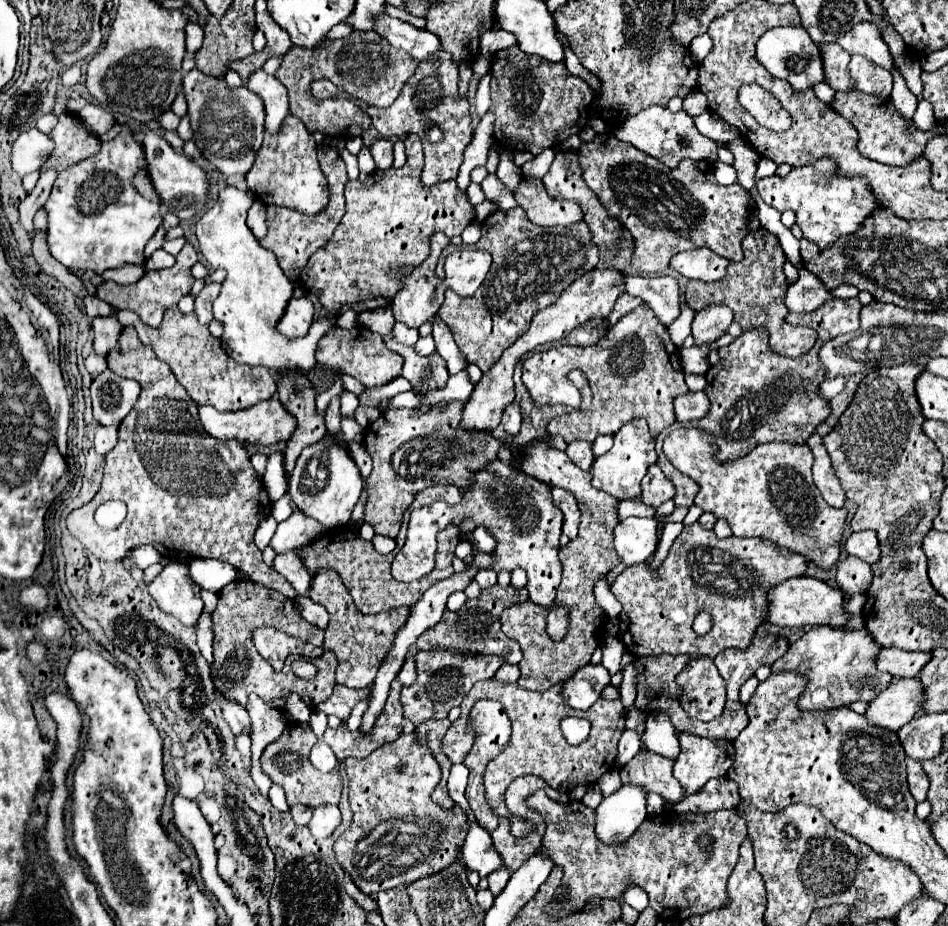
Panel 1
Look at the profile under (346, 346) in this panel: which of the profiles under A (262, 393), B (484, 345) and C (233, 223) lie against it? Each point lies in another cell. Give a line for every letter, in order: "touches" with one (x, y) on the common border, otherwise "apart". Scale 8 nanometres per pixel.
A: apart
B: apart
C: touches (317, 345)

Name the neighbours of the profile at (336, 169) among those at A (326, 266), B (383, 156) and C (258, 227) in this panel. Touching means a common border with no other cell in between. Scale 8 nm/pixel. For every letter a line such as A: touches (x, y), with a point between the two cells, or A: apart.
A: touches (330, 236)
B: apart
C: touches (265, 224)

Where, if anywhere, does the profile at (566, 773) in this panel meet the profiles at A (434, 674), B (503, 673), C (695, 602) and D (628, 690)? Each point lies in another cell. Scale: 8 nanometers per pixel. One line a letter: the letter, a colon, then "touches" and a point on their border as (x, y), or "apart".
A: touches (471, 687)
B: touches (503, 681)
C: apart
D: touches (622, 704)

